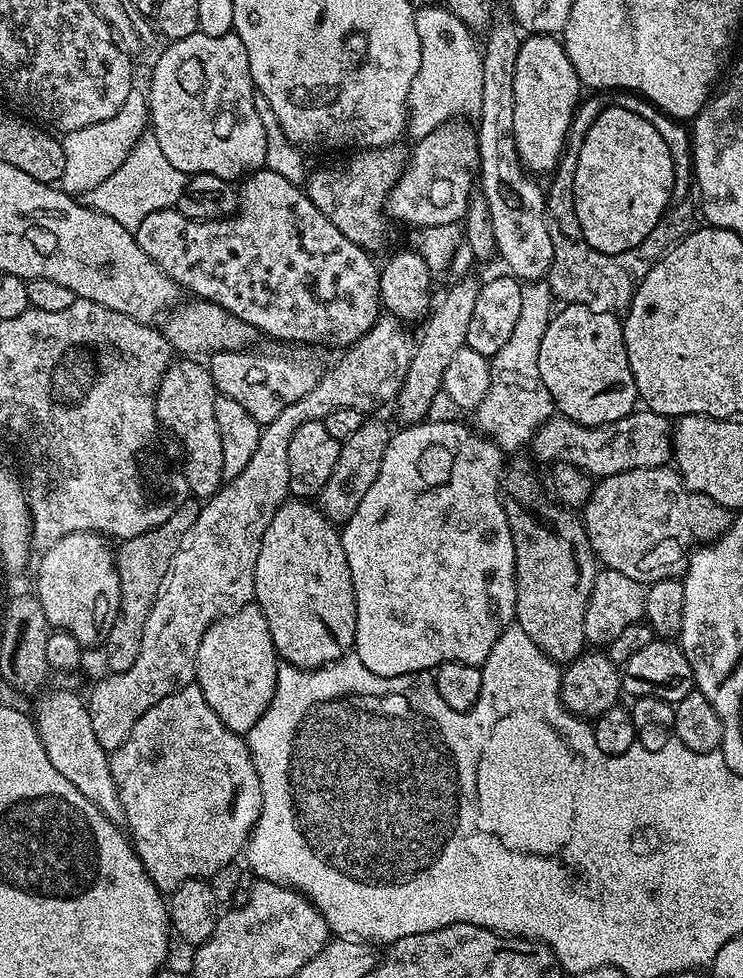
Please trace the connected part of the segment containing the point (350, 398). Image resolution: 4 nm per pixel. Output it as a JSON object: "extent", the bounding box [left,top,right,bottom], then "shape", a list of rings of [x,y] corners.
{"extent":[86,315,414,754],"shape":[[[381,315],[376,325],[362,338],[358,338],[358,342],[354,342],[345,351],[348,353],[325,376],[323,373],[317,379],[316,385],[309,392],[302,394],[298,402],[290,402],[290,406],[286,406],[286,410],[282,410],[278,418],[261,427],[258,446],[250,457],[250,462],[246,462],[246,470],[242,470],[242,474],[238,474],[233,480],[227,481],[220,491],[201,507],[194,526],[184,536],[183,546],[177,548],[170,562],[168,577],[164,579],[152,612],[146,618],[138,658],[134,658],[130,670],[105,675],[105,680],[98,681],[93,686],[92,693],[86,696],[90,726],[94,726],[94,738],[98,738],[98,746],[102,746],[105,752],[111,754],[118,746],[122,746],[122,742],[126,742],[130,730],[134,730],[134,722],[138,722],[138,718],[142,718],[142,714],[146,714],[150,706],[162,702],[162,698],[166,698],[177,688],[184,688],[195,681],[196,655],[202,642],[202,634],[206,634],[206,630],[215,620],[227,613],[237,612],[253,599],[256,591],[254,570],[258,562],[260,543],[266,534],[266,526],[270,526],[274,514],[290,496],[288,483],[292,475],[288,450],[290,438],[294,436],[298,425],[310,420],[323,420],[326,414],[330,414],[330,410],[353,408],[368,414],[371,413],[371,408],[376,408],[387,400],[388,403],[395,401],[396,394],[406,378],[406,370],[410,366],[414,351],[413,337],[408,337],[400,328],[403,328],[401,321],[396,317]]]}

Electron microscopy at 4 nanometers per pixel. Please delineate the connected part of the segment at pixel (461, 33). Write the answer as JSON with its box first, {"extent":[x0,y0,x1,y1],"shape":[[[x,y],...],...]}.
{"extent":[407,7,482,138],"shape":[[[447,7],[424,8],[416,12],[416,29],[420,39],[420,69],[408,95],[407,131],[419,138],[455,121],[463,112],[479,113],[482,102],[482,52],[475,44],[474,34]]]}

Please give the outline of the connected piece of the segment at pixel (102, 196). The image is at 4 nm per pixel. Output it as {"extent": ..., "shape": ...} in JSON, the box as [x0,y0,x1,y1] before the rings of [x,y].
{"extent":[82,132,187,232],"shape":[[[146,132],[114,174],[110,174],[94,190],[83,193],[82,202],[85,207],[114,218],[124,229],[134,232],[150,214],[171,209],[184,192],[186,184],[187,175],[162,154],[156,136]]]}

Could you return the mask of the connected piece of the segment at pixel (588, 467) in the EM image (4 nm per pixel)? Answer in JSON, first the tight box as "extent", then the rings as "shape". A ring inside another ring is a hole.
{"extent":[531,410,674,478],"shape":[[[634,410],[620,420],[599,424],[597,428],[587,428],[586,425],[575,424],[567,418],[553,418],[543,424],[531,441],[531,455],[537,461],[552,460],[551,462],[572,464],[592,478],[613,476],[639,468],[665,467],[674,448],[669,417],[659,416],[651,410],[640,411]]]}

